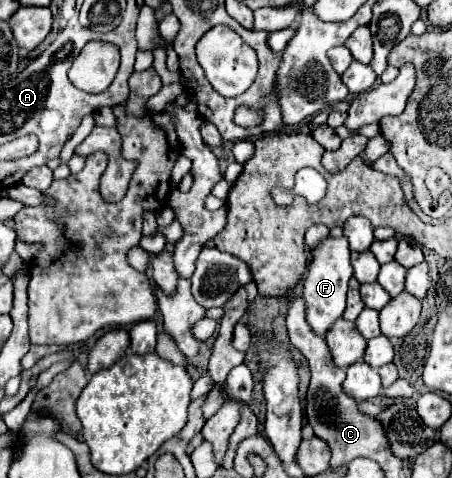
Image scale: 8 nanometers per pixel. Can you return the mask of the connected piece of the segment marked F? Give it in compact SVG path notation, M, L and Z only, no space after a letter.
M326 238L314 252L312 262L308 266L306 278L304 278L304 290L302 298L306 304L306 322L310 328L324 336L332 324L342 318L346 308L346 292L348 292L348 280L352 278L352 264L350 264L350 248L346 238Z

